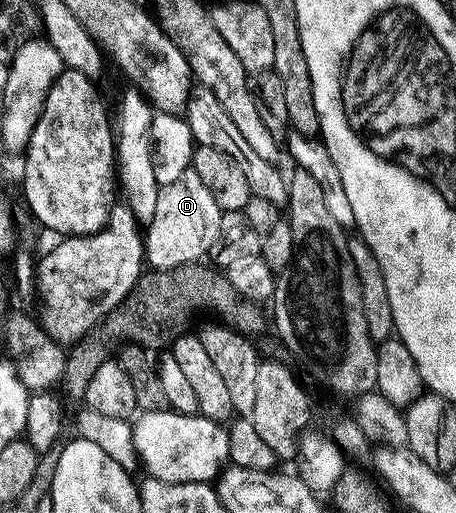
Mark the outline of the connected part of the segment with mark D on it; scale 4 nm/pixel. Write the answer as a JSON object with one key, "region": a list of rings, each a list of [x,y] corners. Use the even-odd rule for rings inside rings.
{"region":[[[186,171],[178,182],[163,185],[158,194],[158,206],[154,206],[153,218],[147,221],[143,237],[147,267],[155,270],[203,261],[207,257],[204,255],[215,249],[216,239],[220,237],[221,215],[218,202],[214,202],[196,172]]]}

